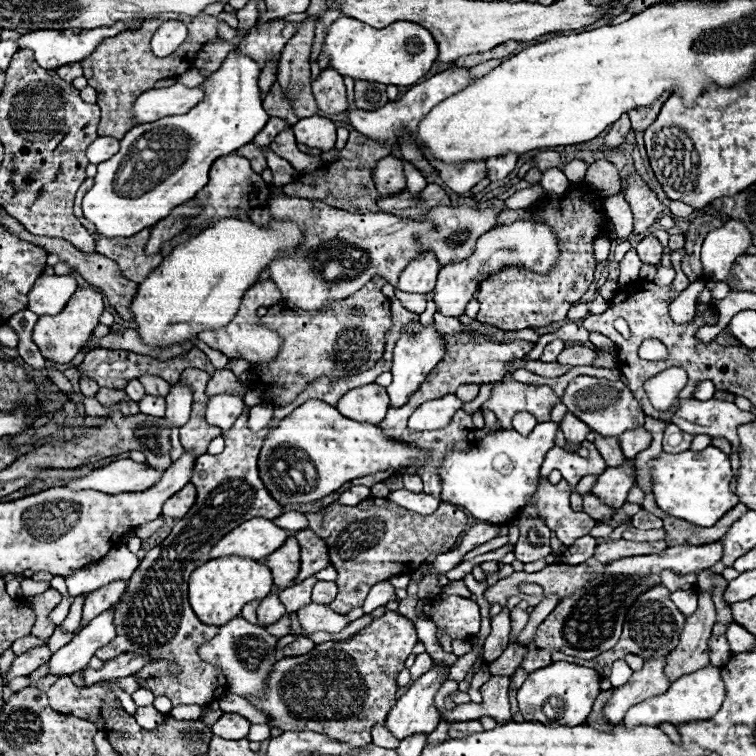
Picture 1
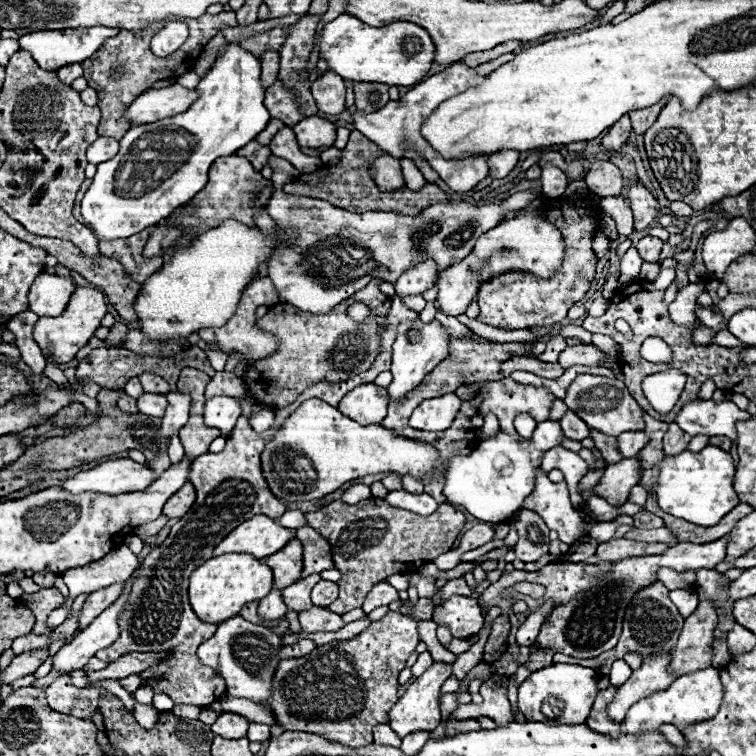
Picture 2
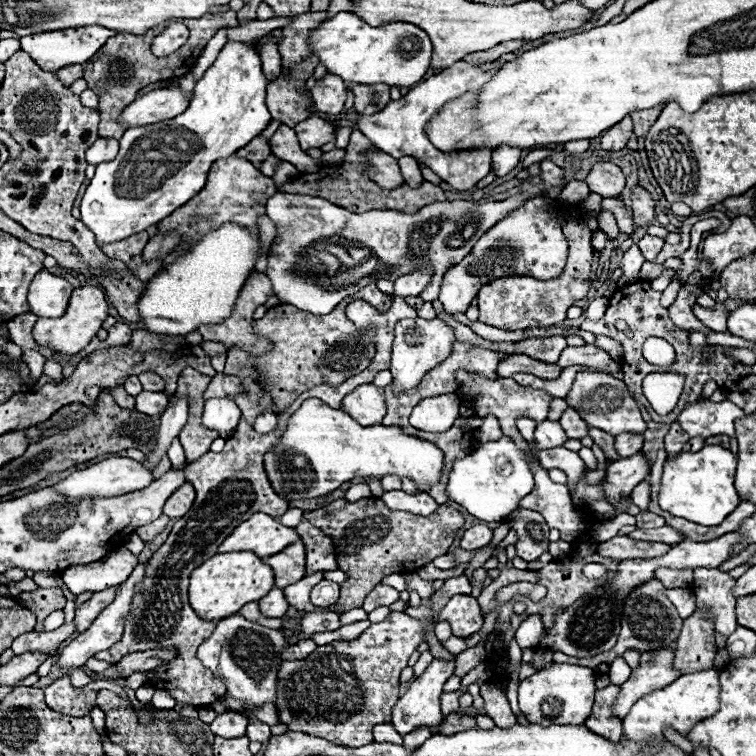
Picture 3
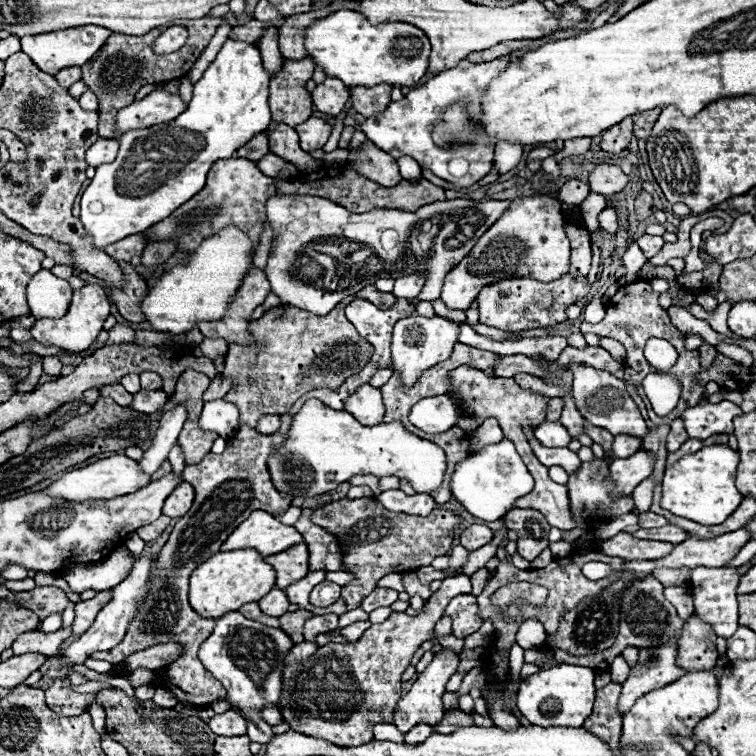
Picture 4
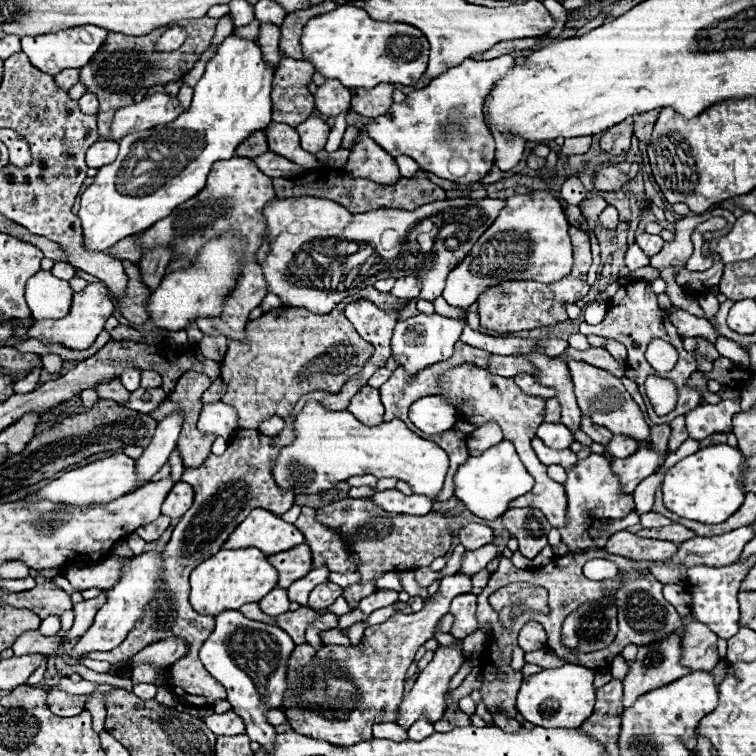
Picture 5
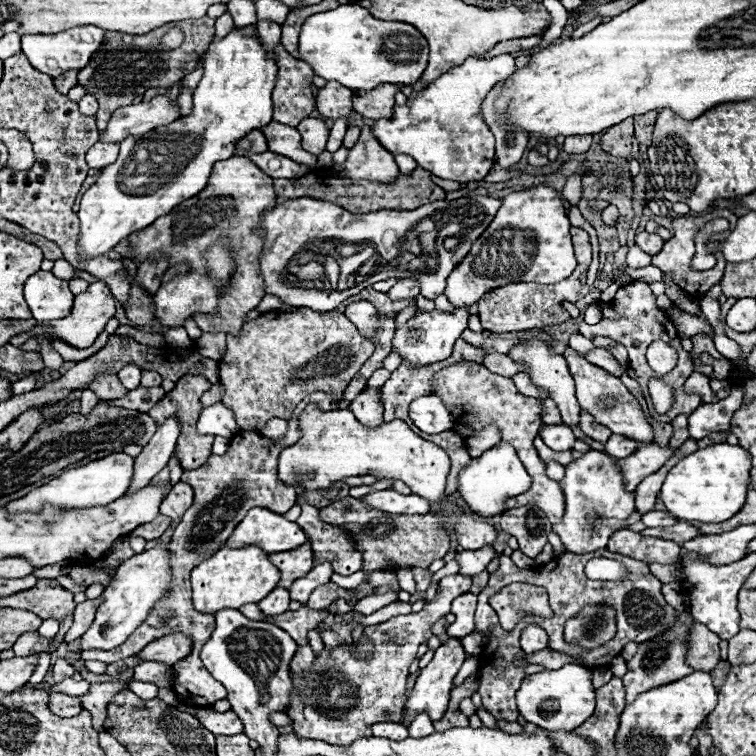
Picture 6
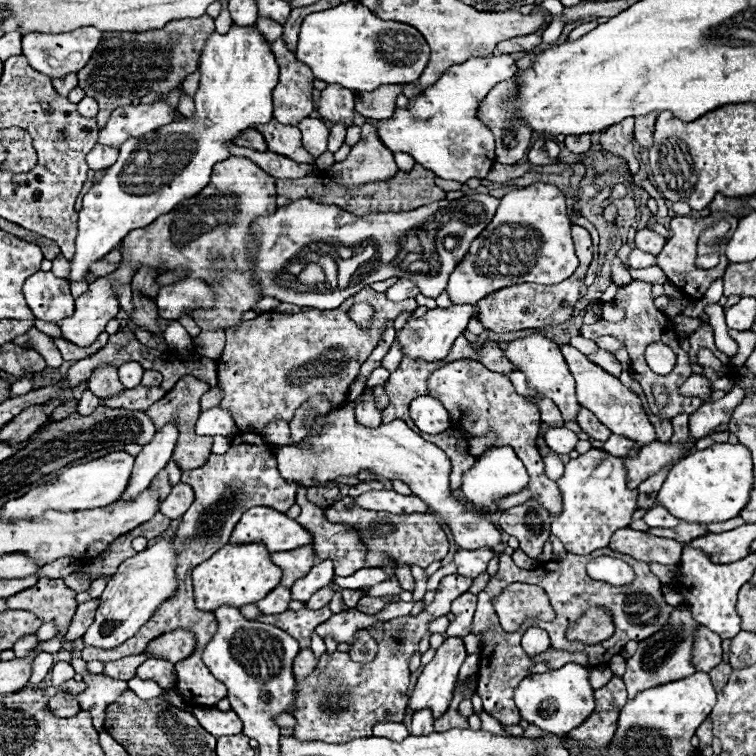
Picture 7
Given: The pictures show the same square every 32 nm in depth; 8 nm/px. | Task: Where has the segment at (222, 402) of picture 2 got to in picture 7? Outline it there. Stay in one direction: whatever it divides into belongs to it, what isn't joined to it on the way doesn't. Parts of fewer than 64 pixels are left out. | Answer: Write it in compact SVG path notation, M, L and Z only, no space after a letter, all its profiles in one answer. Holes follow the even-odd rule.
M220 406L206 410L200 414L196 422L196 434L200 436L230 436L234 430L234 420L230 412L222 410Z

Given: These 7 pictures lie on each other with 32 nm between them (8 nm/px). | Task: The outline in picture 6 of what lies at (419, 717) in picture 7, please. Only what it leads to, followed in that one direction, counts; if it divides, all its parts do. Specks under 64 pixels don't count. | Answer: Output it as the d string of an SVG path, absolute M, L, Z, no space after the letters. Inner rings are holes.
M418 714L418 716L412 720L408 732L410 732L412 738L422 738L422 736L426 736L426 734L432 734L434 728L432 728L430 716L428 716L428 714Z

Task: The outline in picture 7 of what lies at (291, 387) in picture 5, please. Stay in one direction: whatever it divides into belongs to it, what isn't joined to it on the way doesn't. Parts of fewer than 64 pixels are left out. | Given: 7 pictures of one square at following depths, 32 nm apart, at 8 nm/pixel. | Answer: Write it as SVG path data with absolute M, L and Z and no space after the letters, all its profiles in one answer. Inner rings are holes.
M362 288L334 310L308 310L300 314L264 312L250 322L226 330L226 348L216 362L218 386L222 388L222 408L230 410L242 430L260 432L268 422L294 418L294 410L310 396L322 394L330 400L330 412L336 412L346 402L346 392L352 386L362 362L370 356L380 340L386 324L404 312L414 312L418 302L390 302L386 294ZM354 302L366 302L374 308L370 328L360 328L350 320L348 308Z

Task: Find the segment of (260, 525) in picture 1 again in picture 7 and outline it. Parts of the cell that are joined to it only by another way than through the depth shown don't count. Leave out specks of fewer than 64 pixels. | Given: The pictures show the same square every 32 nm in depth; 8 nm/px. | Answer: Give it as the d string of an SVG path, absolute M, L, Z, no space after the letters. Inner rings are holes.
M254 506L242 514L230 538L230 544L244 542L262 542L270 552L286 552L312 544L314 540L304 526L288 518L284 512L268 506Z

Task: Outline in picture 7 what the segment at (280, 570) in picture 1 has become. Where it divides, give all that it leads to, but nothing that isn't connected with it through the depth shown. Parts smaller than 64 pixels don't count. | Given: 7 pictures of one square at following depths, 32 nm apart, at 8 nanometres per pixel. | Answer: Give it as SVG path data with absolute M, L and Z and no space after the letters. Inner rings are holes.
M300 546L296 550L288 550L288 552L274 552L272 554L272 562L276 566L282 566L282 586L290 588L298 578L304 578L310 570L310 566L316 564L316 554L314 548L308 546Z

